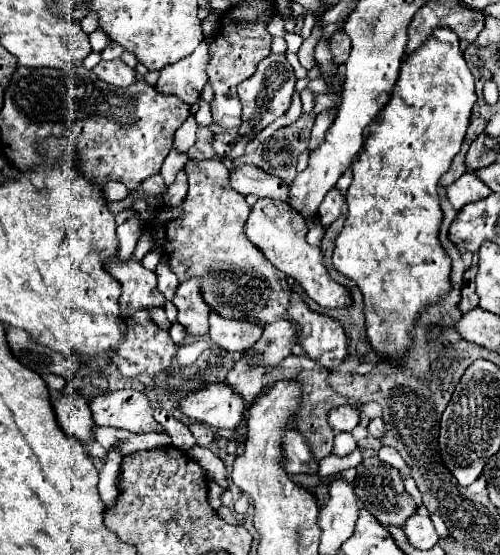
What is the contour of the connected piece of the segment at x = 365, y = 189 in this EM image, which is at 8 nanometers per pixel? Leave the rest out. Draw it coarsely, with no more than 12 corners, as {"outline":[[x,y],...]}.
{"outline":[[445,27],[365,129],[335,269],[403,359],[451,291],[437,185],[477,101]]}

